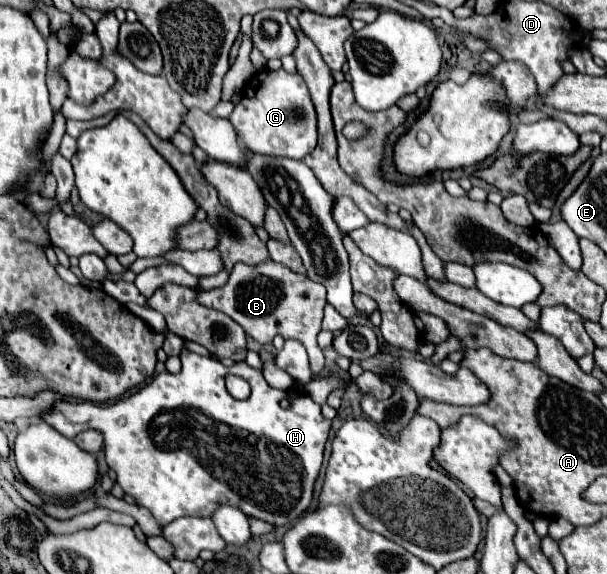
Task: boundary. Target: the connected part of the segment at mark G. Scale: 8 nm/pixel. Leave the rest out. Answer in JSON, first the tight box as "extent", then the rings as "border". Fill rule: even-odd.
{"extent":[231,69,317,159],"border":[[[265,69],[253,75],[243,91],[243,99],[231,113],[231,125],[245,145],[263,155],[303,159],[317,145],[317,115],[305,81],[299,73],[289,75],[283,69]]]}

